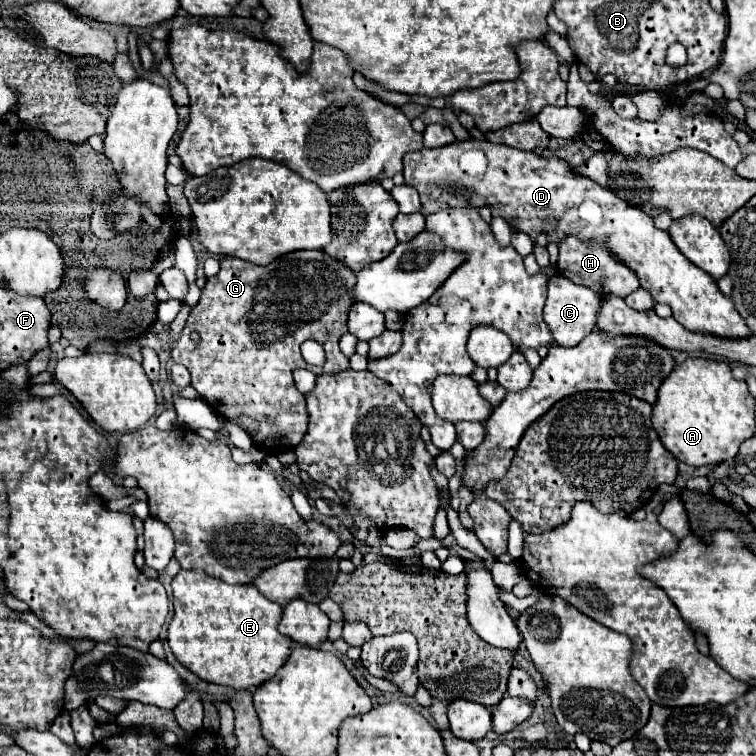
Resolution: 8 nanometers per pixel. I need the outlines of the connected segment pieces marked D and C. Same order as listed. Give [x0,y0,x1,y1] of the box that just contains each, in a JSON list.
[[403,140,751,340],[543,274,601,346]]

